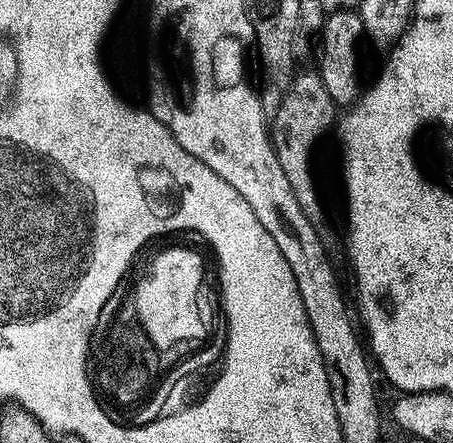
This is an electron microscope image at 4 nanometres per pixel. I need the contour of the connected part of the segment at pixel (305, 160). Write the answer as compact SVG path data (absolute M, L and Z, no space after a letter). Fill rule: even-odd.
M316 70L299 71L272 112L272 139L278 152L278 161L284 170L284 178L288 178L288 186L292 186L296 202L300 202L304 214L315 222L321 221L322 200L318 197L318 188L314 185L314 172L310 169L310 159L314 156L310 147L313 146L314 140L320 139L333 124L335 127L339 112L339 105L335 104L332 94L328 94L328 86L324 86Z

